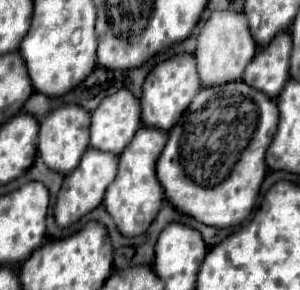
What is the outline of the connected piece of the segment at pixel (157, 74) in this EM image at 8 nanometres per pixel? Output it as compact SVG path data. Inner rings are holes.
M181 53L171 59L161 61L159 65L149 71L143 83L143 95L141 95L141 121L147 127L157 127L163 131L169 131L183 111L191 105L195 93L201 89L201 81L197 81L197 67L195 67L195 57Z

